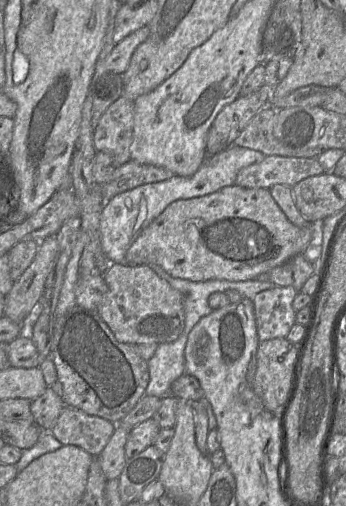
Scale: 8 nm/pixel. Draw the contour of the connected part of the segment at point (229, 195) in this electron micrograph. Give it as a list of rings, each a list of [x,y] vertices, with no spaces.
[[[232,185],[205,196],[169,204],[133,241],[126,253],[125,264],[158,265],[172,277],[195,282],[246,281],[256,279],[297,254],[303,254],[313,244],[322,244],[322,221],[298,227],[287,218],[269,189]]]

